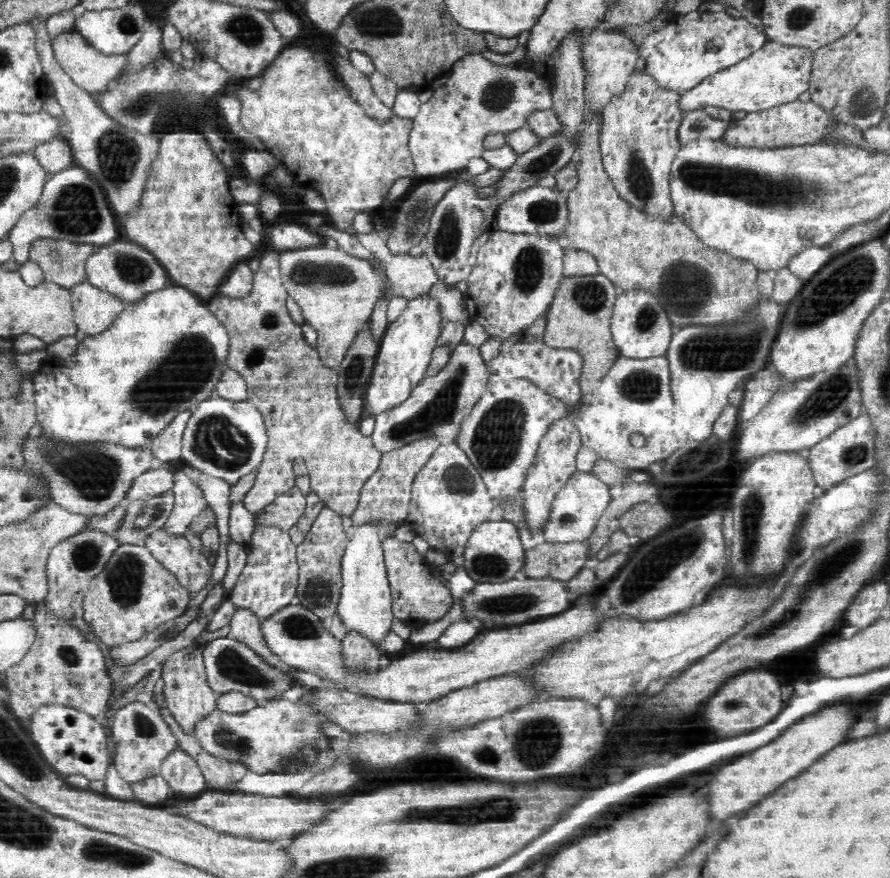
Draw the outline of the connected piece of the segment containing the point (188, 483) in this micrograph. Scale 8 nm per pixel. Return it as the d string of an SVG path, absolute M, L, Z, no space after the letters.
M180 470L174 473L172 492L175 497L175 510L170 512L162 529L166 529L166 532L183 534L188 525L194 522L194 518L200 516L209 504L203 491Z

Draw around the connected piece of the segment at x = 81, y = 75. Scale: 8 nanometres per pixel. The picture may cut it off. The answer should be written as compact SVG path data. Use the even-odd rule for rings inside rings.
M70 30L67 33L59 34L52 40L53 51L60 64L60 67L67 72L72 81L87 92L98 94L100 91L105 91L114 84L125 67L128 67L128 55L107 55L98 51L86 38L75 30Z

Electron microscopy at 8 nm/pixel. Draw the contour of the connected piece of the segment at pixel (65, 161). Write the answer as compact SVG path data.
M54 137L44 144L39 144L34 152L36 159L48 174L63 171L75 164L72 149L65 137Z

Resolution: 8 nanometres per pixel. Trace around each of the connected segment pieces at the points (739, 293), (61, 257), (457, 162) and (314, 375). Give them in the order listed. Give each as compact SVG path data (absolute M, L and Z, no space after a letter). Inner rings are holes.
M602 110L586 111L585 127L580 132L580 159L577 162L577 184L567 194L569 226L563 236L557 240L565 250L586 251L596 257L600 273L620 288L646 289L660 300L672 321L672 334L688 324L716 324L724 321L736 321L748 307L762 298L758 292L756 276L758 269L752 263L740 258L733 258L715 248L706 246L698 235L681 219L680 215L670 220L656 220L640 209L632 207L618 194L602 162L600 150L600 126L602 127Z
M41 239L32 244L28 256L30 261L40 265L44 271L46 282L69 289L76 284L87 282L87 268L84 264L87 264L88 256L98 252L98 250L100 250L100 245L96 244L76 244L67 242L67 240Z
M476 53L463 56L451 71L445 86L434 91L412 118L409 149L415 162L416 179L466 169L470 160L482 156L486 136L526 127L527 118L534 111L553 106L551 86L528 66L500 66Z
M268 252L262 256L259 269L254 274L252 290L243 297L229 297L217 294L206 300L208 309L216 315L228 331L227 366L236 371L247 383L247 401L261 412L267 429L268 447L261 466L256 470L255 486L243 499L244 507L257 513L278 497L289 492L295 486L293 464L297 458L303 458L311 480L312 493L315 493L326 508L336 514L351 516L356 511L361 492L365 484L380 468L383 453L375 448L375 442L368 436L362 436L345 420L338 402L338 375L332 368L324 366L319 352L304 339L301 324L292 320L286 308L289 294L283 285L279 269L280 252Z

